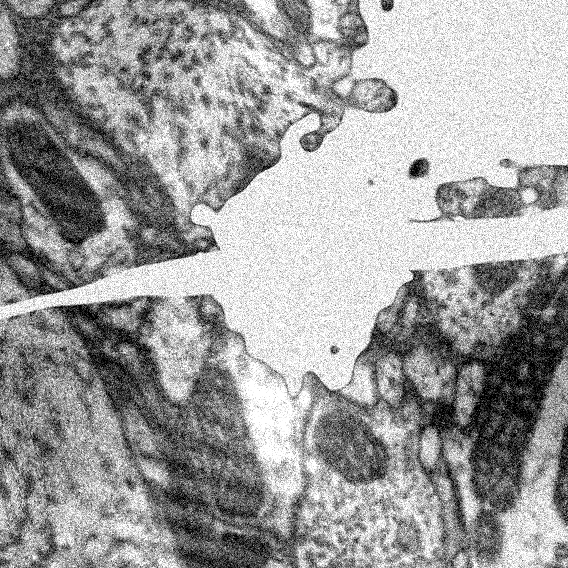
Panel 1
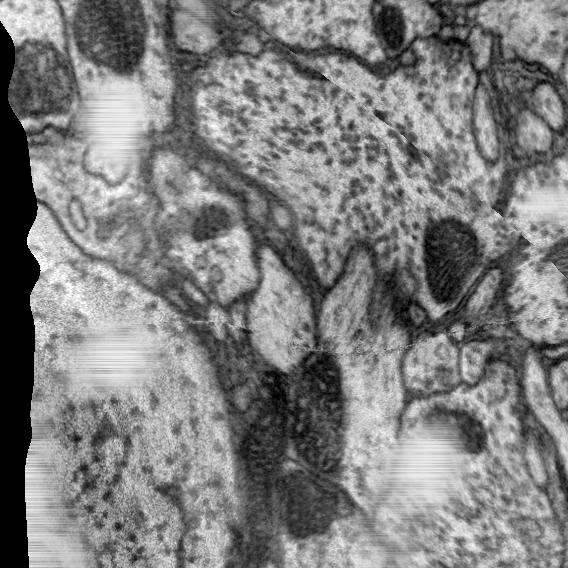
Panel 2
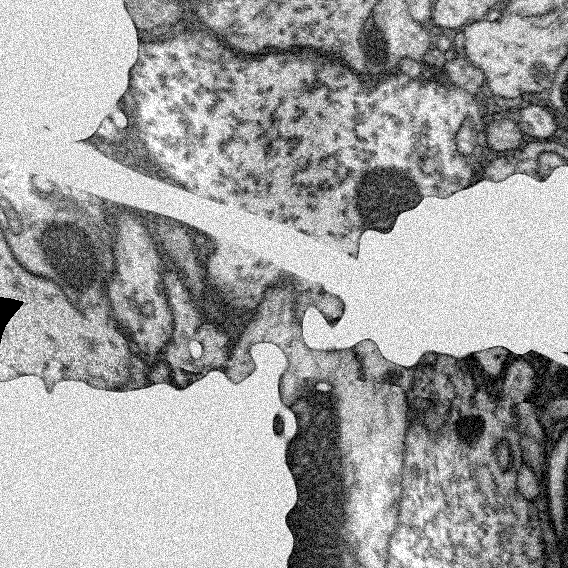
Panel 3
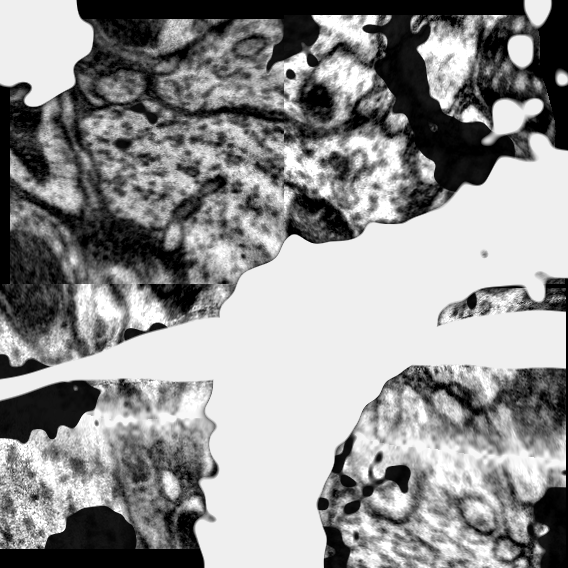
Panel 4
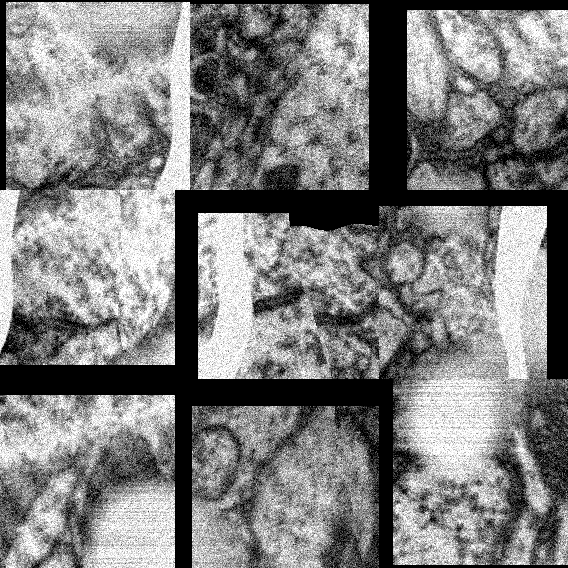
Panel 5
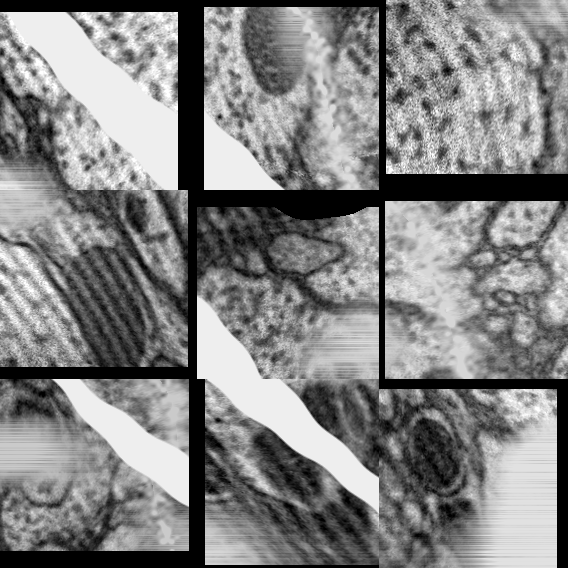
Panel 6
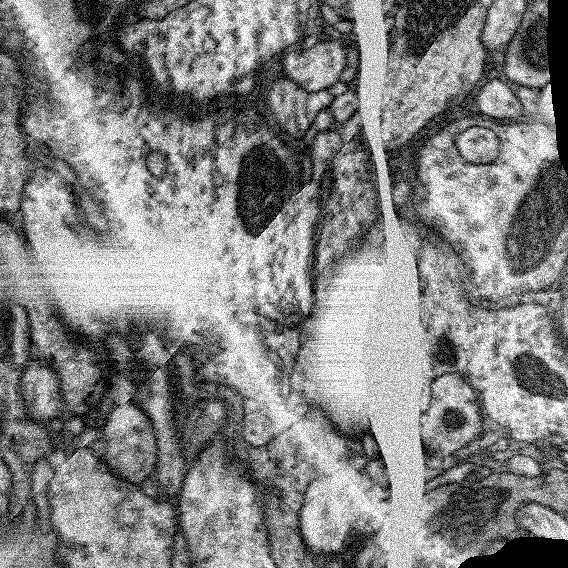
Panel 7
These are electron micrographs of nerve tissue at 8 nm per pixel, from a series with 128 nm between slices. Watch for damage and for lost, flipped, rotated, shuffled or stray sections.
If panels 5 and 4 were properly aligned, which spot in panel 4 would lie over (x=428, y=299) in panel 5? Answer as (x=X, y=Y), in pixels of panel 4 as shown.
(x=510, y=531)

